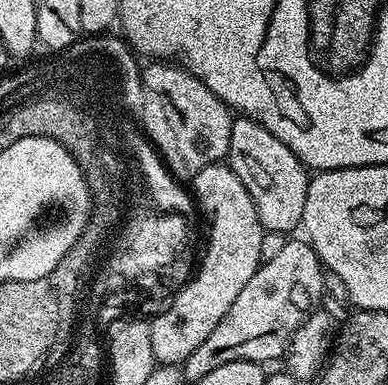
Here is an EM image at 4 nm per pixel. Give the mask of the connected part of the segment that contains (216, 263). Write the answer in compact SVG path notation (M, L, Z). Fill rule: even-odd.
M226 163L209 165L192 178L192 185L194 185L192 196L201 216L203 218L206 216L210 220L210 238L206 241L206 254L203 255L202 262L200 260L197 262L196 272L169 298L170 306L155 321L149 322L152 355L158 365L181 366L185 363L188 355L192 355L192 351L196 351L196 347L200 347L200 343L204 343L204 339L208 339L208 335L216 331L216 323L220 323L220 319L228 315L228 307L232 307L236 295L244 291L248 279L256 275L259 265L263 262L260 255L260 239L264 230L260 223L260 215L256 215L252 195L248 195L244 183L236 179L236 171L232 171Z

